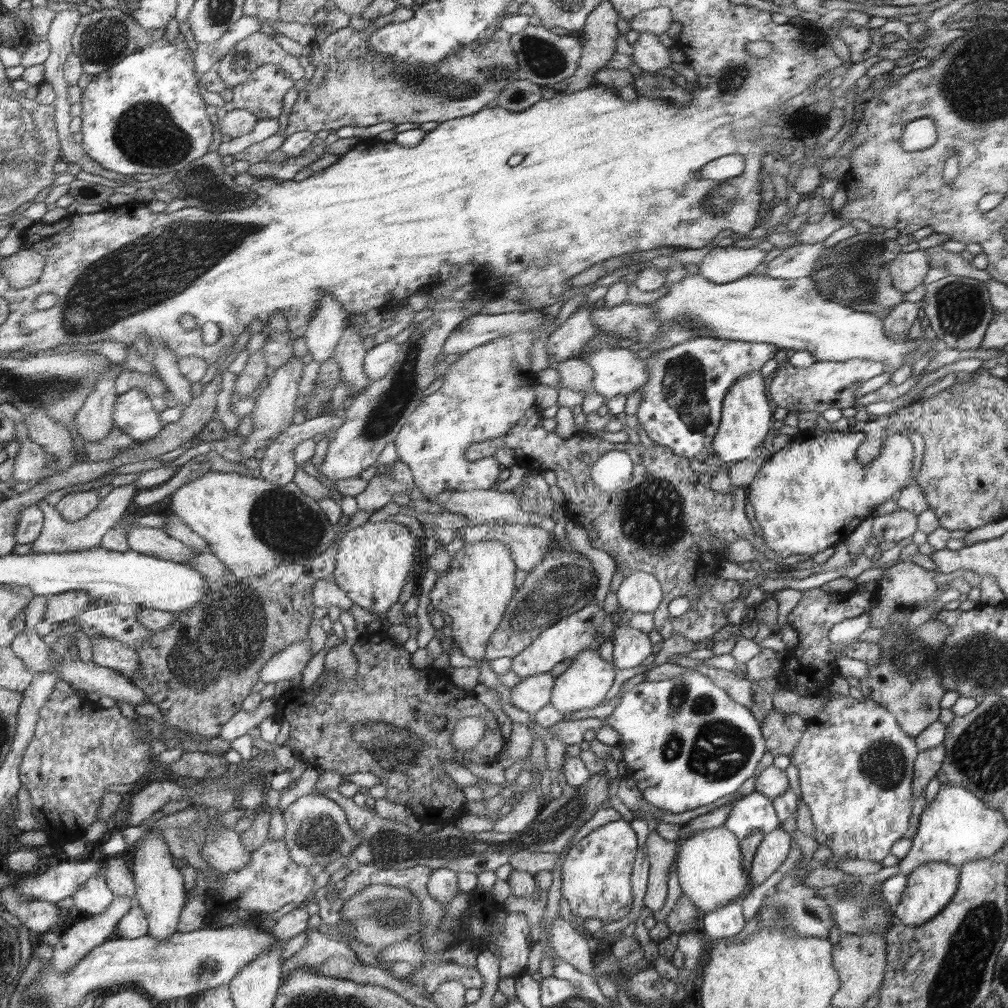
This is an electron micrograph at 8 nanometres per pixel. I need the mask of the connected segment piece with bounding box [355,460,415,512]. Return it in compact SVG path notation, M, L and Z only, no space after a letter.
M401 460L394 465L387 465L383 474L377 474L368 481L368 486L362 495L356 496L359 510L379 510L396 494L410 495L414 489L411 468Z

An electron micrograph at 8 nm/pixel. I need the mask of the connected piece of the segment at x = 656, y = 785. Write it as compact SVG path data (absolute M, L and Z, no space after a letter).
M692 667L668 680L643 681L634 686L623 694L620 704L608 718L596 722L614 728L620 734L618 748L622 750L622 761L626 764L627 775L635 781L642 796L652 806L672 813L708 806L734 794L745 780L755 774L767 751L762 725L755 714L747 706L732 700L711 677Z

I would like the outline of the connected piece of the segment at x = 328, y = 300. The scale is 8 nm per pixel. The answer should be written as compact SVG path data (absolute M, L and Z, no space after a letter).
M324 293L324 295L326 296L322 296L321 300L319 300L317 310L313 312L313 318L310 320L307 335L303 336L308 347L308 353L312 354L314 361L318 363L326 362L335 356L334 350L343 335L344 329L350 325L349 312L344 306L328 295L328 293Z

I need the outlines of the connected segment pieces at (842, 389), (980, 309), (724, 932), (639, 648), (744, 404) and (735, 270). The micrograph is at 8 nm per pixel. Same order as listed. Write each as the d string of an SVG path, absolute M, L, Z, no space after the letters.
M855 359L844 363L819 362L809 368L796 368L788 362L780 364L776 373L769 377L768 390L776 406L782 406L789 412L823 413L829 408L855 407L857 402L856 389L866 380L880 376L886 372L886 365L880 362Z
M953 275L926 284L926 294L918 303L930 320L929 331L933 336L944 347L957 350L978 349L982 345L987 326L996 313L986 283Z
M737 901L702 916L702 928L712 939L725 939L738 934L744 928L746 917Z
M618 623L612 636L613 662L618 669L634 668L654 652L648 633Z
M761 370L740 376L727 392L723 400L722 422L713 443L715 454L723 465L729 466L748 458L770 432L772 406L768 404L764 392L766 386Z
M734 246L715 248L698 264L700 275L714 284L729 284L752 275L767 253L753 247L743 250Z

